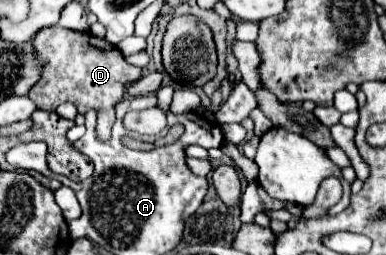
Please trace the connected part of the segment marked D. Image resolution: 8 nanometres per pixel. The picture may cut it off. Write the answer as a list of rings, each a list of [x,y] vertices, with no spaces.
[[[44,27],[40,29],[32,39],[30,39],[32,47],[34,47],[34,53],[38,55],[40,61],[46,61],[42,65],[42,75],[38,79],[38,83],[32,85],[32,89],[28,91],[28,97],[36,103],[38,109],[46,109],[46,111],[56,111],[56,107],[60,103],[74,103],[76,109],[80,113],[86,113],[90,109],[98,111],[98,113],[114,113],[114,107],[116,107],[116,101],[122,99],[126,87],[130,83],[134,83],[136,79],[142,77],[142,69],[140,67],[134,67],[130,65],[124,55],[118,51],[116,45],[108,43],[106,39],[98,39],[90,33],[84,33],[84,31],[72,31],[72,29],[64,29],[64,27]]]

